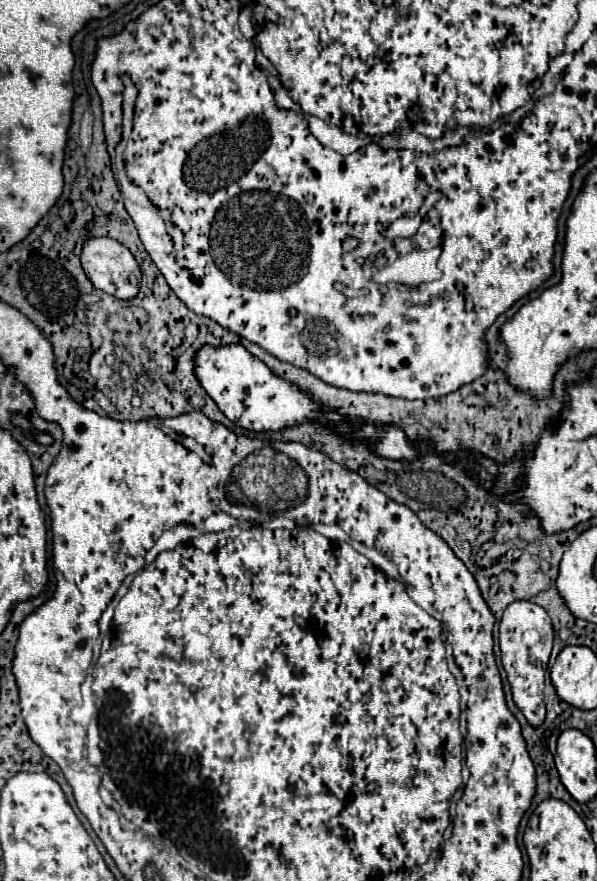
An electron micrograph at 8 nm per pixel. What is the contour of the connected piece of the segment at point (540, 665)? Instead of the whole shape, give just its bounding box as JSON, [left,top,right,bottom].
[499,601,553,727]

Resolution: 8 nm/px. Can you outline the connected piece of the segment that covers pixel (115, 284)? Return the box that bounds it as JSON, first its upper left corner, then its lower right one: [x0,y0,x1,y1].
[81,237,141,299]

